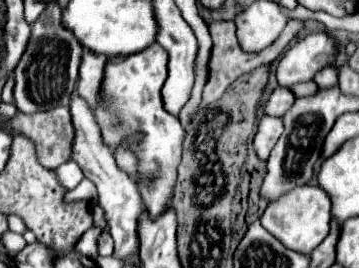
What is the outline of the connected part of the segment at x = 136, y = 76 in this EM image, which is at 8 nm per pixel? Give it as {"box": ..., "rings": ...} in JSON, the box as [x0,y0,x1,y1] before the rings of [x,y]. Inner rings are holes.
{"box":[95,42,185,220],"rings":[[[153,42],[145,50],[131,56],[109,58],[103,68],[103,82],[99,90],[99,104],[95,108],[95,122],[99,124],[103,144],[115,152],[127,146],[137,158],[137,174],[133,176],[141,194],[143,206],[151,220],[159,218],[171,204],[173,186],[177,178],[177,166],[181,162],[181,144],[185,128],[177,116],[171,116],[163,108],[161,86],[167,78],[167,52]],[[141,136],[139,140],[133,140]]]}

